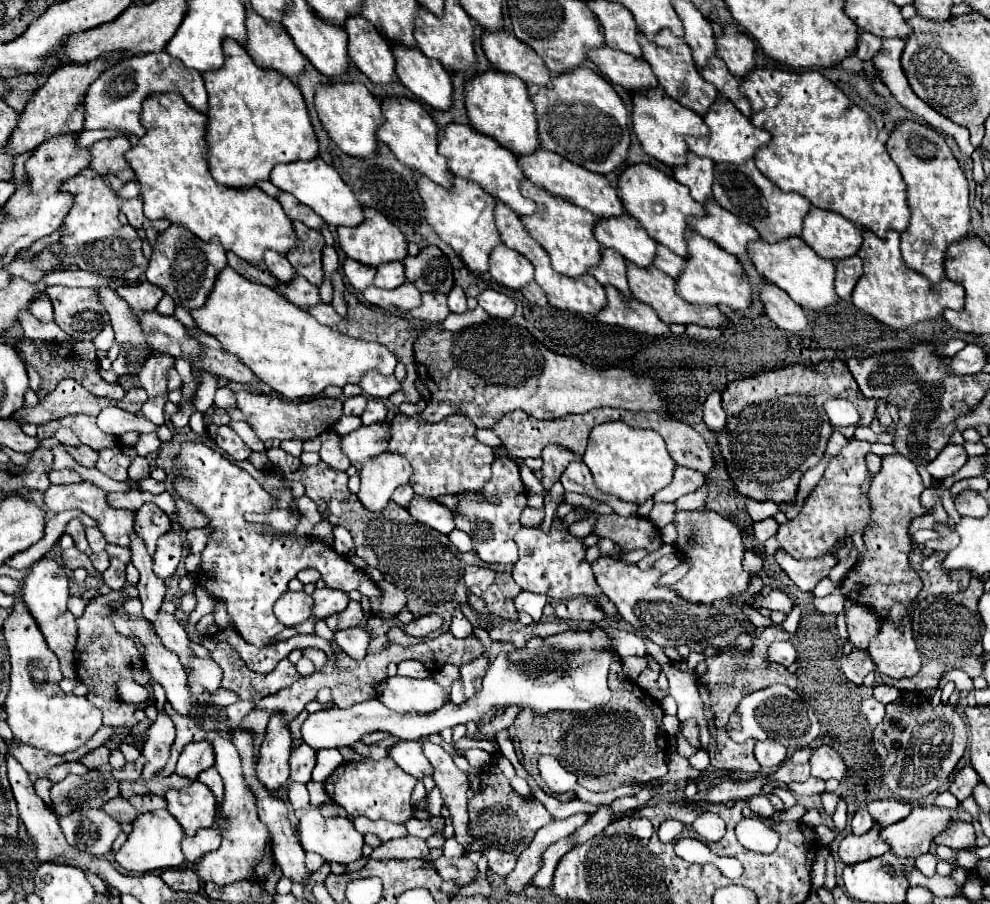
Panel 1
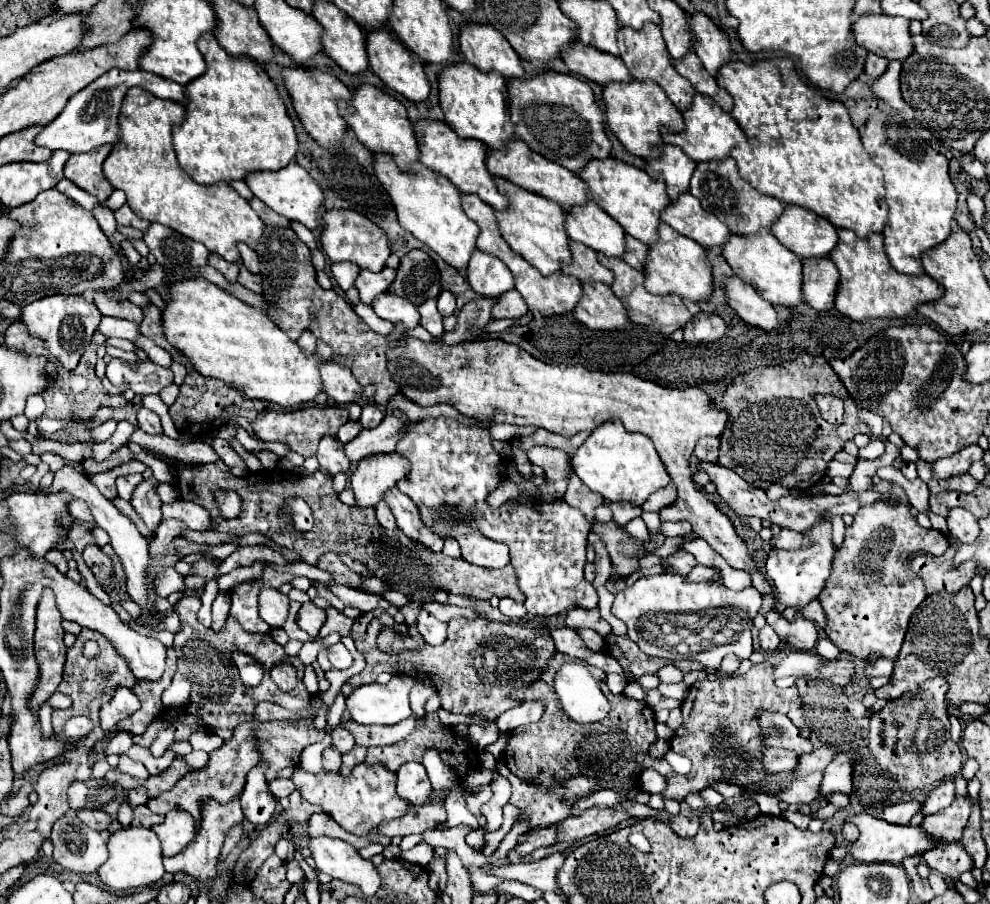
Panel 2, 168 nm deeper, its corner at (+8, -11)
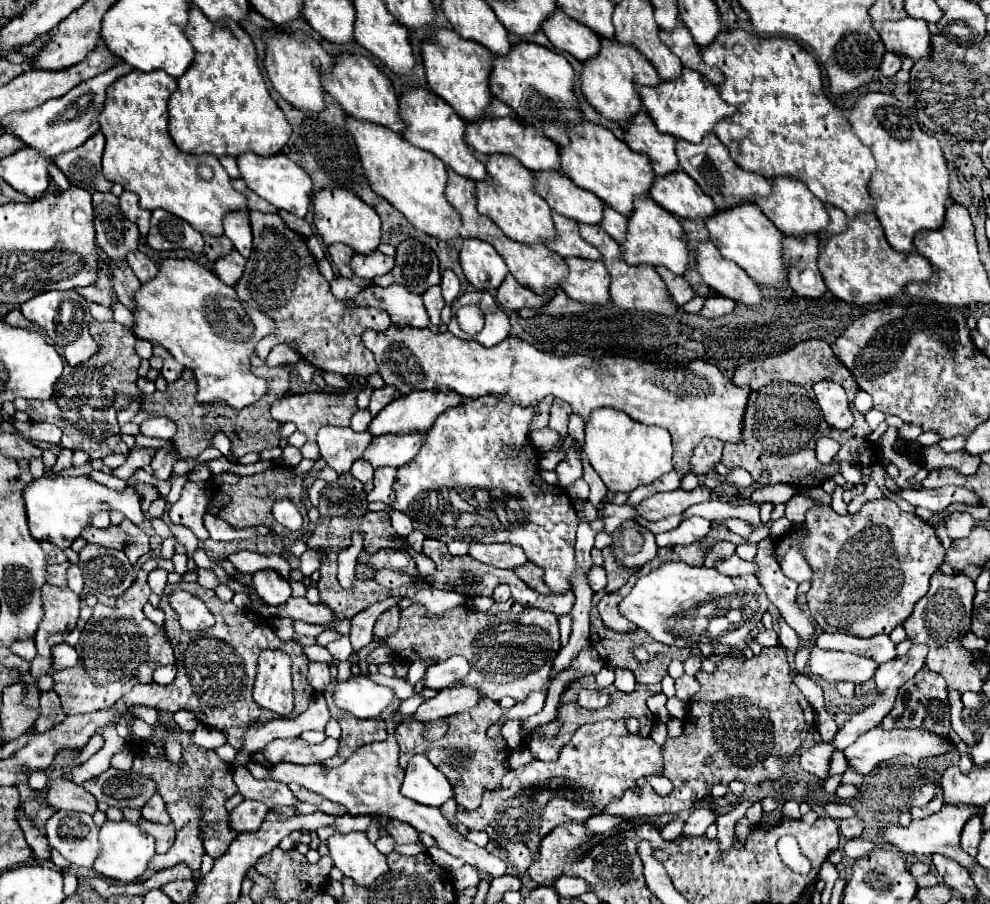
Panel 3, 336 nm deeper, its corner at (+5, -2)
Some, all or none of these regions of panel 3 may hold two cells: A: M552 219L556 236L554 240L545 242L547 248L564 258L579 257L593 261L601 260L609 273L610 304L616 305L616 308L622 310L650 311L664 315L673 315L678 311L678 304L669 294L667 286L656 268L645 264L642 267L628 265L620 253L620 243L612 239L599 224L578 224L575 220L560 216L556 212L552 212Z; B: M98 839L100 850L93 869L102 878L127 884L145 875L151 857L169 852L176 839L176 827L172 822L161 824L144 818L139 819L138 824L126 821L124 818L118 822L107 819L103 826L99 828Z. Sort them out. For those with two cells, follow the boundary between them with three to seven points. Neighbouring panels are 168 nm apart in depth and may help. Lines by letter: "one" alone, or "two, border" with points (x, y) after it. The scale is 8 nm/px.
A: two, border (579, 224), (578, 231), (580, 235), (596, 248), (600, 254), (600, 259)
B: two, border (138, 824), (141, 829), (154, 839), (154, 851), (156, 853)

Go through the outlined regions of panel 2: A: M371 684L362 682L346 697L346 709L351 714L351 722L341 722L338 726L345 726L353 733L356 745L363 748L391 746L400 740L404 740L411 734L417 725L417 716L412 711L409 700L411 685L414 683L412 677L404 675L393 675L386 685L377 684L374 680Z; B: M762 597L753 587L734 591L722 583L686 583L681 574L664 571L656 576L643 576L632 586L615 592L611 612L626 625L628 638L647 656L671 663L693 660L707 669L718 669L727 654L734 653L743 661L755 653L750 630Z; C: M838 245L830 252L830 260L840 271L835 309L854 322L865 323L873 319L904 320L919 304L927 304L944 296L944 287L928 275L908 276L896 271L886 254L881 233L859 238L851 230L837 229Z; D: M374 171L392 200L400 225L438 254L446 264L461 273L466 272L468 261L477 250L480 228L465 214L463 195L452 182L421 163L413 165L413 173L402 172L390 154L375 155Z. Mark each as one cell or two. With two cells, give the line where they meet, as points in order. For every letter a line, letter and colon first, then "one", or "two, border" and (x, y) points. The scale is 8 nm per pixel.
A: two, border (415, 715), (391, 725), (361, 724), (352, 721)
B: one
C: one
D: one

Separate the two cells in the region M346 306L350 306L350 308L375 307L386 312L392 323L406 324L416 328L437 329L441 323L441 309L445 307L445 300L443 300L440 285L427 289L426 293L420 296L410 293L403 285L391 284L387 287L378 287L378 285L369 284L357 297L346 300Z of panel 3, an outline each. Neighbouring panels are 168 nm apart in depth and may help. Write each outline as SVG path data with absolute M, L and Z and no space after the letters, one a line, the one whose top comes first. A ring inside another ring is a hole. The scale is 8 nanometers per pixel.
M369 284L357 297L346 300L346 306L375 307L386 312L392 323L430 328L430 318L422 296L410 293L403 285L391 284L387 287L378 287Z
M437 285L427 289L426 293L422 296L427 313L430 318L430 328L437 329L441 323L440 315L441 309L445 307L445 300L442 297L441 286Z

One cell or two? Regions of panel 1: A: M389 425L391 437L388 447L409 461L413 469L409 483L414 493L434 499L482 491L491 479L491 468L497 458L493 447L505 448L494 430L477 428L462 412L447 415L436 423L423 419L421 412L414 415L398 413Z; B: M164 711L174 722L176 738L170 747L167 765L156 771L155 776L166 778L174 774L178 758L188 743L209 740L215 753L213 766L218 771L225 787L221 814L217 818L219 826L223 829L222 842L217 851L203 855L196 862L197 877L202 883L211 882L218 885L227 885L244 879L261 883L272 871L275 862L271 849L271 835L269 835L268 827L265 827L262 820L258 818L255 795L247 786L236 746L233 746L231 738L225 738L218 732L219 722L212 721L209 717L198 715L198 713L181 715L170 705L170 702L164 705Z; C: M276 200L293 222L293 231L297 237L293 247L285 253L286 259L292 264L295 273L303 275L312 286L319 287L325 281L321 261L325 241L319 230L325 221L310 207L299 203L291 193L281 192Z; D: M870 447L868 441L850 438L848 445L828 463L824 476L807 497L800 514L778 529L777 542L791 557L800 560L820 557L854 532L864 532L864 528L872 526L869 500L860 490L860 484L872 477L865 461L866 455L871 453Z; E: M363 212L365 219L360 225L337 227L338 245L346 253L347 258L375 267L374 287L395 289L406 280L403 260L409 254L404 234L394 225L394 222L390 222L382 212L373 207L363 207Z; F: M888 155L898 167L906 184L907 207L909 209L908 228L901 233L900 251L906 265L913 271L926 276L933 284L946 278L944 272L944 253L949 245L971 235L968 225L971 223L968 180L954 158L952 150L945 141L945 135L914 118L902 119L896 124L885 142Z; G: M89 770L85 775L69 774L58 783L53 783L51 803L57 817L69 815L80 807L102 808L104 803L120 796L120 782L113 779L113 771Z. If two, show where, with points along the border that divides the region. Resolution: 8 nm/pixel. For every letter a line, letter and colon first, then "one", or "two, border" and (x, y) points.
A: two, border (477, 428), (475, 435), (492, 448)
B: two, border (199, 715), (198, 718), (206, 731), (207, 739)
C: two, border (292, 221), (299, 220), (318, 230)
D: one
E: two, border (402, 262), (400, 260), (390, 260), (380, 262), (375, 267)
F: one
G: one

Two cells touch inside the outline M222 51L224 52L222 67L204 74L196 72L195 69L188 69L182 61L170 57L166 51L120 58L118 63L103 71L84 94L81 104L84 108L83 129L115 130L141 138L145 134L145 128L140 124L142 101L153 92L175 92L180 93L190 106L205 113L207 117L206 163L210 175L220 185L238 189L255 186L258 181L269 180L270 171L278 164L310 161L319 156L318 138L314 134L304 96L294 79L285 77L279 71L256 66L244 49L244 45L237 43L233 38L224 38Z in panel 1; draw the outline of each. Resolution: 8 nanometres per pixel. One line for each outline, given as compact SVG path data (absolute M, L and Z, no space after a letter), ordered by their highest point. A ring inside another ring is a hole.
M224 38L222 51L222 67L202 74L208 95L208 112L205 113L206 163L216 183L238 189L255 186L258 181L269 180L270 171L278 164L310 161L319 156L318 138L314 134L304 96L294 79L285 77L279 71L256 66L244 45L233 38Z
M159 51L120 58L118 63L103 71L89 85L81 104L84 108L83 129L115 130L126 135L143 137L145 128L140 124L142 101L153 92L180 93L194 109L202 113L208 112L208 95L202 74L195 69L188 69L182 61L170 57L166 51Z

